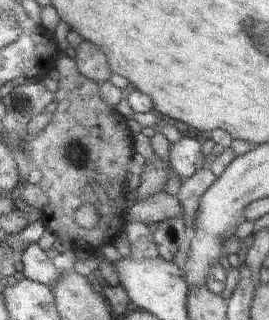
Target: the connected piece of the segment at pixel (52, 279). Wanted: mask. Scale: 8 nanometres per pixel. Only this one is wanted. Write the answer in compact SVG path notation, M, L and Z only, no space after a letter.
M30 242L28 246L24 246L19 255L24 265L22 270L26 279L44 283L52 289L62 278L62 273L51 261L52 253L44 251L38 242Z

